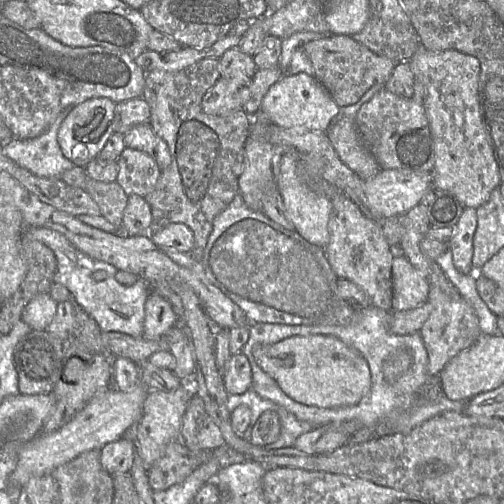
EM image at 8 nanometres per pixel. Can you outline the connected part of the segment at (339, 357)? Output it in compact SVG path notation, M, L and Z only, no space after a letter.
M330 335L291 336L253 349L261 369L297 402L324 408L355 405L371 389L366 359L354 348Z

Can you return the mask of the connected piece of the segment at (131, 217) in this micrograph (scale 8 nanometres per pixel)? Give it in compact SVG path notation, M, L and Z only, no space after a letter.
M129 195L122 220L122 229L115 234L119 236L134 236L147 234L152 224L152 211L145 197Z

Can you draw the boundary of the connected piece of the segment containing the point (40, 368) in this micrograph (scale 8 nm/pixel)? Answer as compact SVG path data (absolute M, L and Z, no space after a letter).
M31 328L15 346L13 362L18 375L18 388L22 394L45 394L53 391L64 369L63 350L66 341L51 335L47 329Z

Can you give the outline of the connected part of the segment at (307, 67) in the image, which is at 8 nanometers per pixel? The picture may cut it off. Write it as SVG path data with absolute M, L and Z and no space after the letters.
M300 31L282 39L279 68L283 74L295 75L298 73L306 73L313 76L314 69L310 59L302 49L302 45L311 40L323 38L325 35L329 34Z

